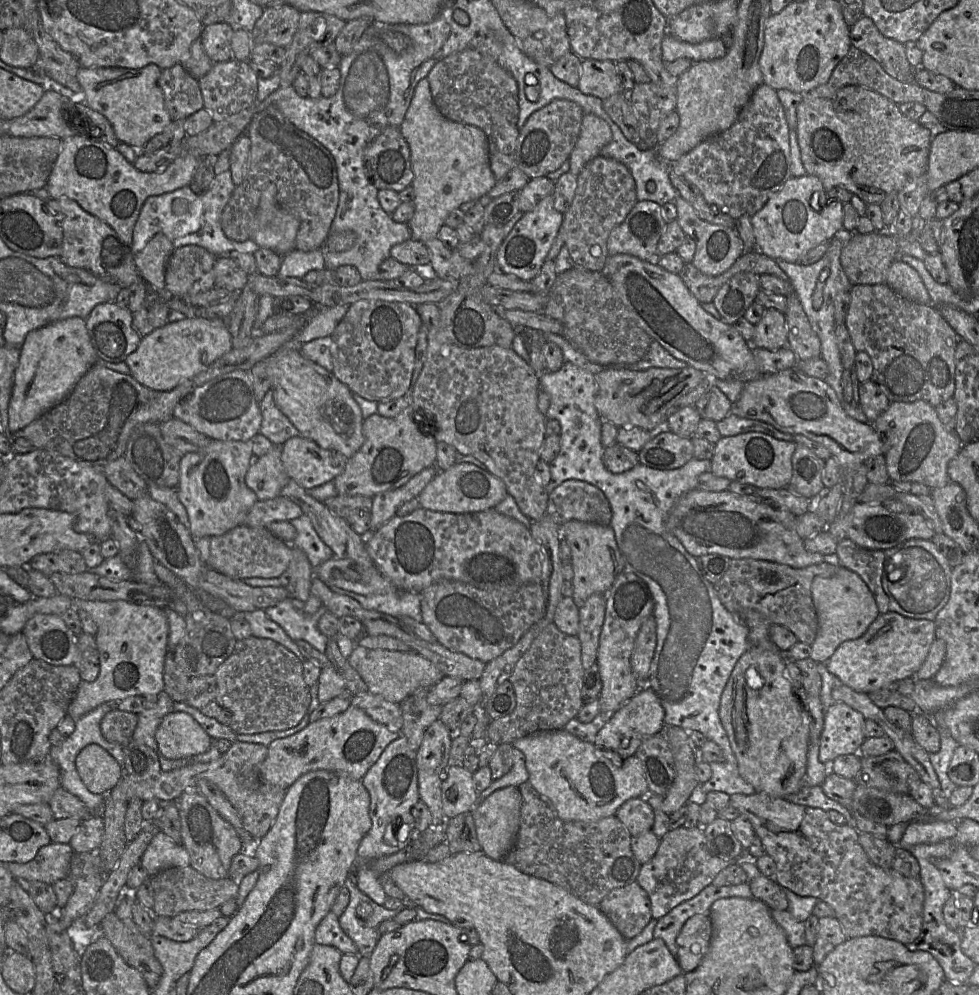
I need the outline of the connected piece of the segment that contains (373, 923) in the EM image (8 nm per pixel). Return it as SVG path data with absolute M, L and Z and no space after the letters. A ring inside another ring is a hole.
M346 878L344 887L348 889L350 899L346 909L338 917L339 924L356 944L360 957L370 957L380 937L379 925L385 920L395 917L398 911L397 909L389 910L383 905L377 904L361 892L356 886L356 878L353 880ZM362 902L370 904L373 908L372 915L367 919L358 917L356 913L357 906Z

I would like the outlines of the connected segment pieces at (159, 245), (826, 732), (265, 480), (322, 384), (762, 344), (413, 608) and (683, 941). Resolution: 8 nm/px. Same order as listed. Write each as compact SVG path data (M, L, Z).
M157 233L141 251L133 255L142 280L148 284L151 290L166 290L166 265L174 249L164 234Z
M835 702L825 712L819 738L819 761L830 766L840 755L858 754L866 739L864 716L842 702Z
M274 446L266 455L255 457L245 475L246 485L255 492L258 500L267 500L281 496L281 490L289 479L290 477L281 461L281 446Z
M279 349L266 359L275 404L297 428L300 436L311 439L321 448L337 451L347 458L352 457L364 442L362 427L364 418L348 386L339 381L332 372L305 358L299 350Z
M768 308L755 325L751 348L775 351L787 346L787 325L784 313Z
M328 585L328 587L333 592L355 599L367 610L376 610L396 618L409 616L417 622L422 622L419 593L396 590L387 593L361 595L334 585Z
M710 913L690 917L677 938L677 962L684 973L691 972L701 963L710 945L712 924Z

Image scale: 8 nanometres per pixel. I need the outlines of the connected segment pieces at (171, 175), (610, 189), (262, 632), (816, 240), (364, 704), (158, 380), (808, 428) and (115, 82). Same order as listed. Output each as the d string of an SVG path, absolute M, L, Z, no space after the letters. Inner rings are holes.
M73 135L61 140L61 149L45 189L51 198L76 201L86 212L108 224L131 247L133 229L145 200L188 186L201 159L187 153L159 172L141 172L116 148L84 135Z
M598 155L584 166L577 175L575 196L563 214L563 223L558 232L562 235L575 267L603 271L609 256L607 240L610 232L624 221L637 201L635 180L623 163Z
M264 609L242 612L242 614L250 624L252 636L274 640L293 652L302 662L307 660L296 642L266 615Z
M805 175L792 177L777 191L757 213L752 215L751 224L755 235L755 249L773 260L783 260L798 263L811 249L823 242L828 242L843 227L843 203L837 199L828 198L821 181L816 176Z
M370 692L353 695L351 705L362 709L374 721L384 724L389 730L397 732L403 725L399 703L392 703Z
M186 317L169 321L142 336L137 349L126 357L125 362L131 375L139 383L154 390L168 391L207 370L218 358L232 349L231 334L225 323Z
M789 368L744 383L744 389L732 412L739 417L771 424L777 430L791 435L804 435L826 447L841 467L841 480L810 499L809 511L816 513L827 525L837 514L844 481L851 468L871 457L884 455L885 443L871 423L861 423L842 408L834 390L824 381L808 376L797 368Z
M149 64L140 69L81 68L77 74L81 85L79 97L89 108L108 119L120 143L140 150L172 121L165 106L162 90L158 86L161 71L162 69L155 64Z

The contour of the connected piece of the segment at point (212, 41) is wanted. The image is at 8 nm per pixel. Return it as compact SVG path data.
M214 23L203 27L200 40L203 49L214 63L232 59L231 39L234 29L227 23Z

